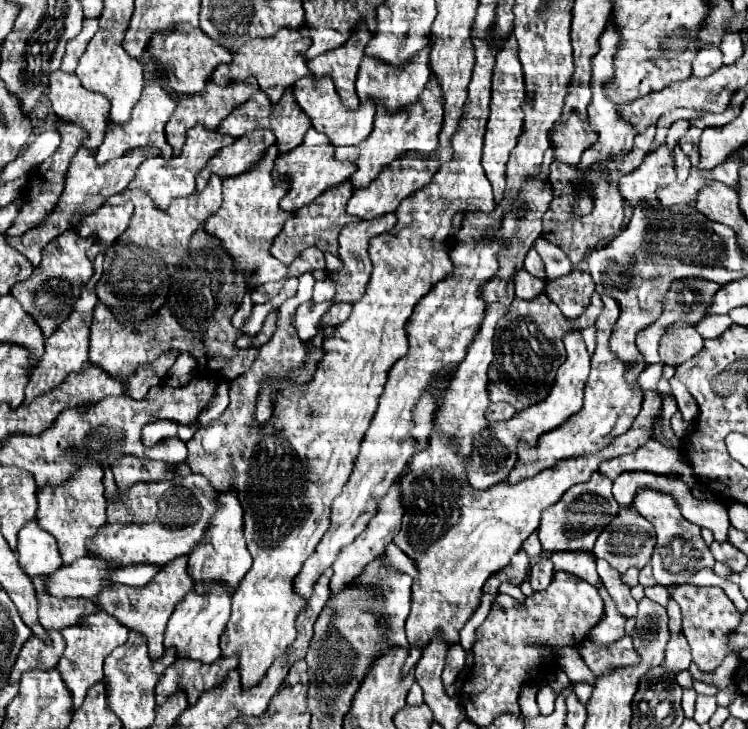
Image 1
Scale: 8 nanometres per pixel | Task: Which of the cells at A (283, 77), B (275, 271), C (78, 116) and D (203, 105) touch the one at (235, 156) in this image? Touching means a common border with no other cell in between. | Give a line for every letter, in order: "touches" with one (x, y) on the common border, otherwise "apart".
A: apart
B: touches (252, 167)
C: apart
D: apart

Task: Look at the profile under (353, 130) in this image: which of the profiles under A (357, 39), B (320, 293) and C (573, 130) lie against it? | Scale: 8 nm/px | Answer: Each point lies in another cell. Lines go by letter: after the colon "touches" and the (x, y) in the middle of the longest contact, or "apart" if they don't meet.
A: touches (336, 91)
B: apart
C: apart

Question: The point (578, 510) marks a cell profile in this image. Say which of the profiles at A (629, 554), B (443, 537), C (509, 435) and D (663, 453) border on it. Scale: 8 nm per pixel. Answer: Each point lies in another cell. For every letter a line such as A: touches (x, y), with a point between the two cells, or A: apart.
A: touches (604, 527)
B: touches (540, 518)
C: apart
D: touches (605, 475)

